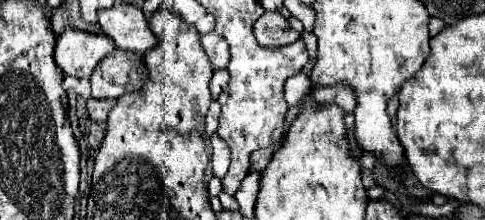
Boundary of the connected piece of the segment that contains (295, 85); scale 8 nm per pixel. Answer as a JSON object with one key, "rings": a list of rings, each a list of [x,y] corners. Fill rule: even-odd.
{"rings":[[[304,72],[290,76],[284,84],[284,98],[286,98],[288,106],[294,106],[308,92],[310,92],[310,80],[308,80],[308,74],[304,74]]]}

